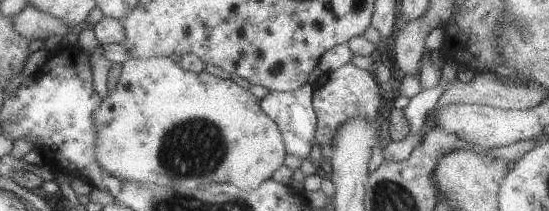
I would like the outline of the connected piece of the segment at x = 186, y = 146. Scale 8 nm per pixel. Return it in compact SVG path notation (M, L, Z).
M175 58L127 59L112 91L94 110L94 155L111 176L125 181L190 189L199 184L229 183L253 189L284 164L283 139L277 125L261 110L258 100L231 79L220 79L201 71L184 71Z

